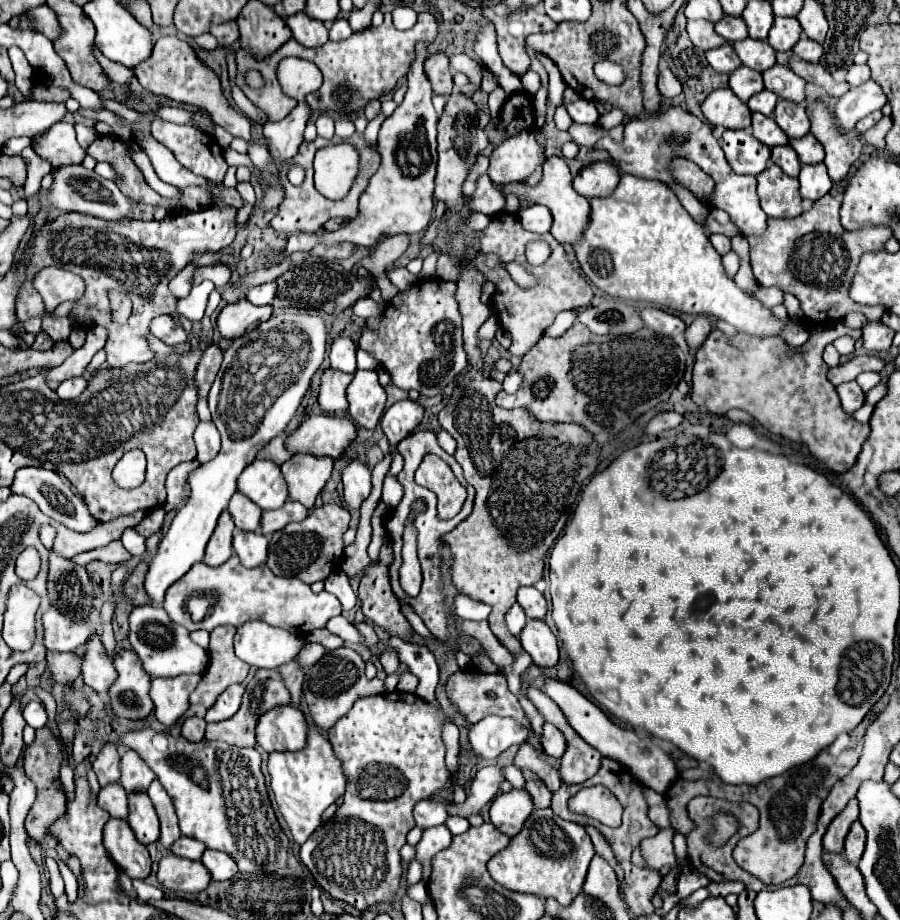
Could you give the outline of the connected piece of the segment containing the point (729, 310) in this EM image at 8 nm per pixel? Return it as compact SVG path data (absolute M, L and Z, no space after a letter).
M623 173L617 189L609 197L593 197L589 199L589 203L589 225L583 231L581 239L573 243L573 251L585 277L601 291L619 299L655 303L663 309L719 317L751 335L777 335L785 327L785 323L771 317L767 307L763 307L759 301L755 301L735 285L735 281L725 273L721 255L711 245L709 237L691 219L691 215L679 203L677 195L665 183Z

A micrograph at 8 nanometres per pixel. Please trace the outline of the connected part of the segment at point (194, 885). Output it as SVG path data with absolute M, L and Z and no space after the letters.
M167 853L159 861L157 881L165 889L171 889L171 891L199 893L199 891L207 889L207 885L211 881L211 873L201 861L191 861L191 859Z

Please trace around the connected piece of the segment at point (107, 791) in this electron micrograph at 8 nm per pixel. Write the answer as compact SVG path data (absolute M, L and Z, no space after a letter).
M109 783L107 787L103 787L99 791L97 803L111 817L119 817L119 819L127 817L127 791L123 789L121 783Z

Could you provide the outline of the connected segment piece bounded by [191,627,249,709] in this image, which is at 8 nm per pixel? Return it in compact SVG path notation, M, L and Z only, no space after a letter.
M217 627L211 631L209 665L197 689L191 693L191 705L203 705L209 709L229 685L245 681L249 665L233 653L233 635L235 627Z

